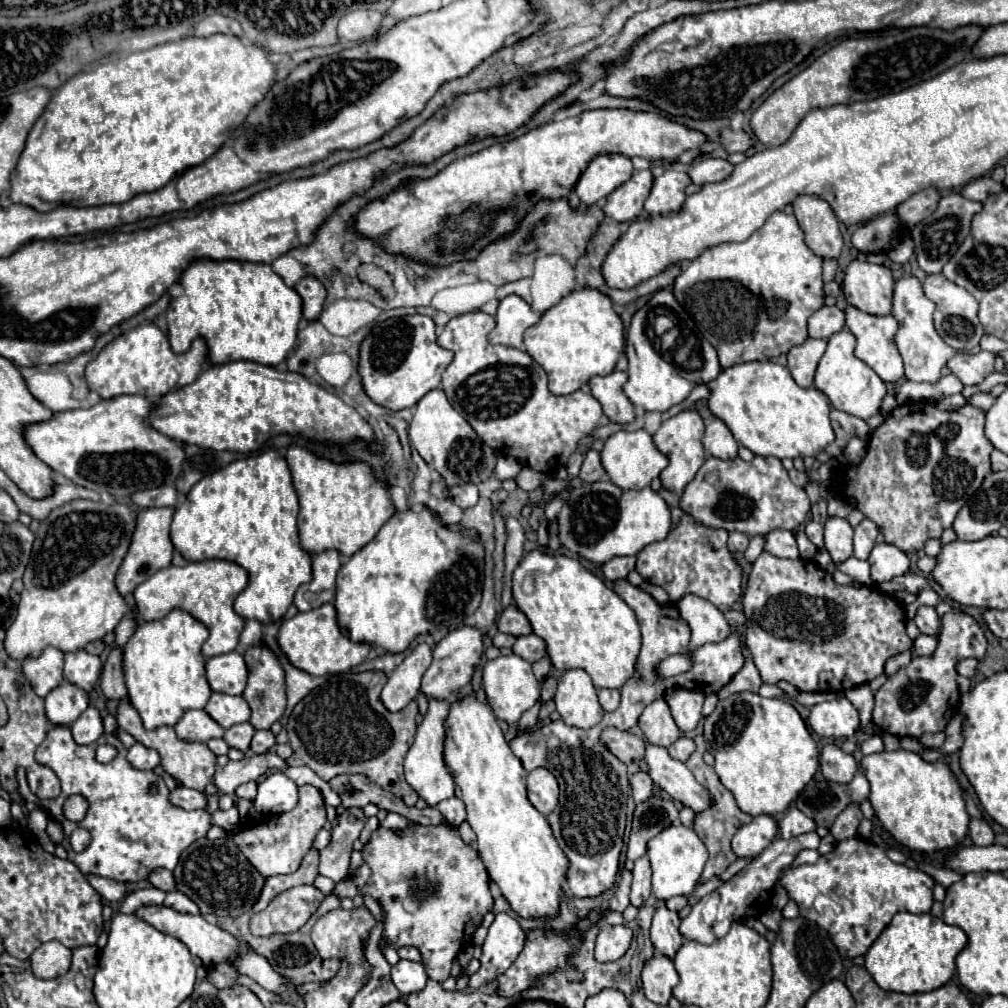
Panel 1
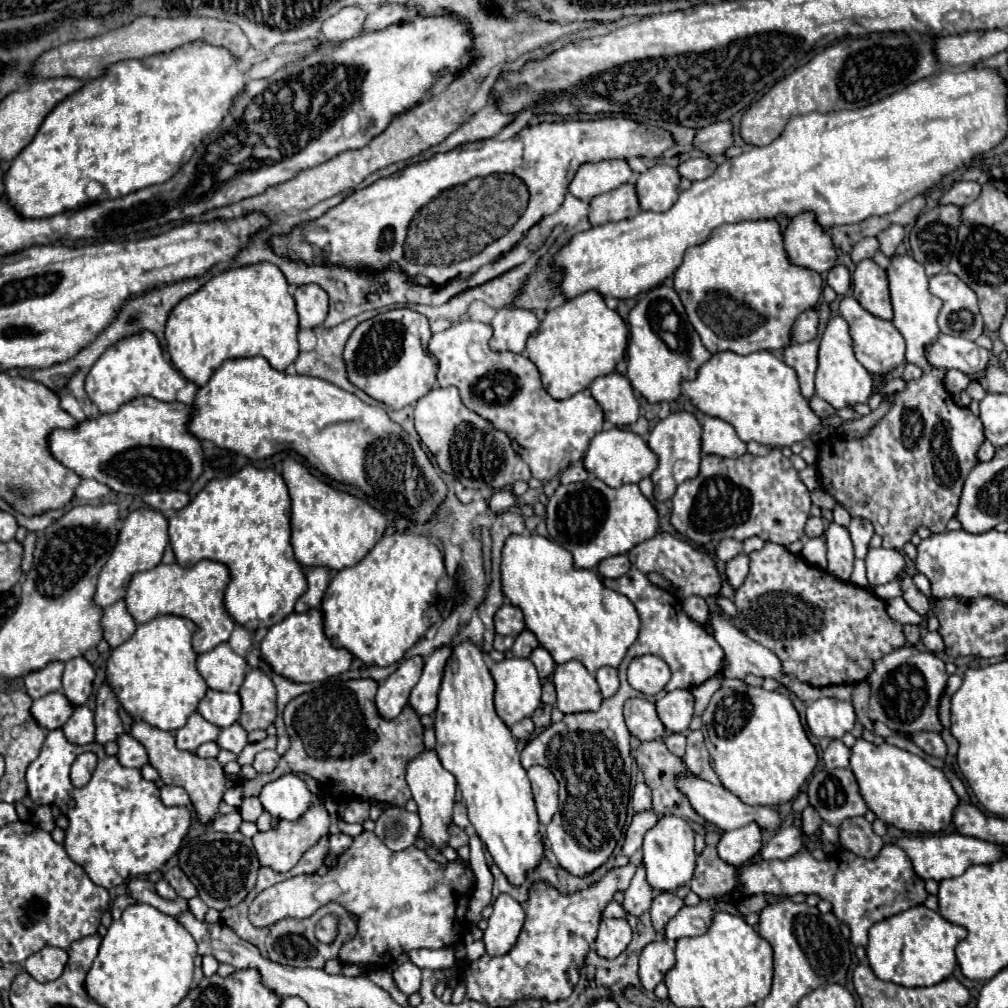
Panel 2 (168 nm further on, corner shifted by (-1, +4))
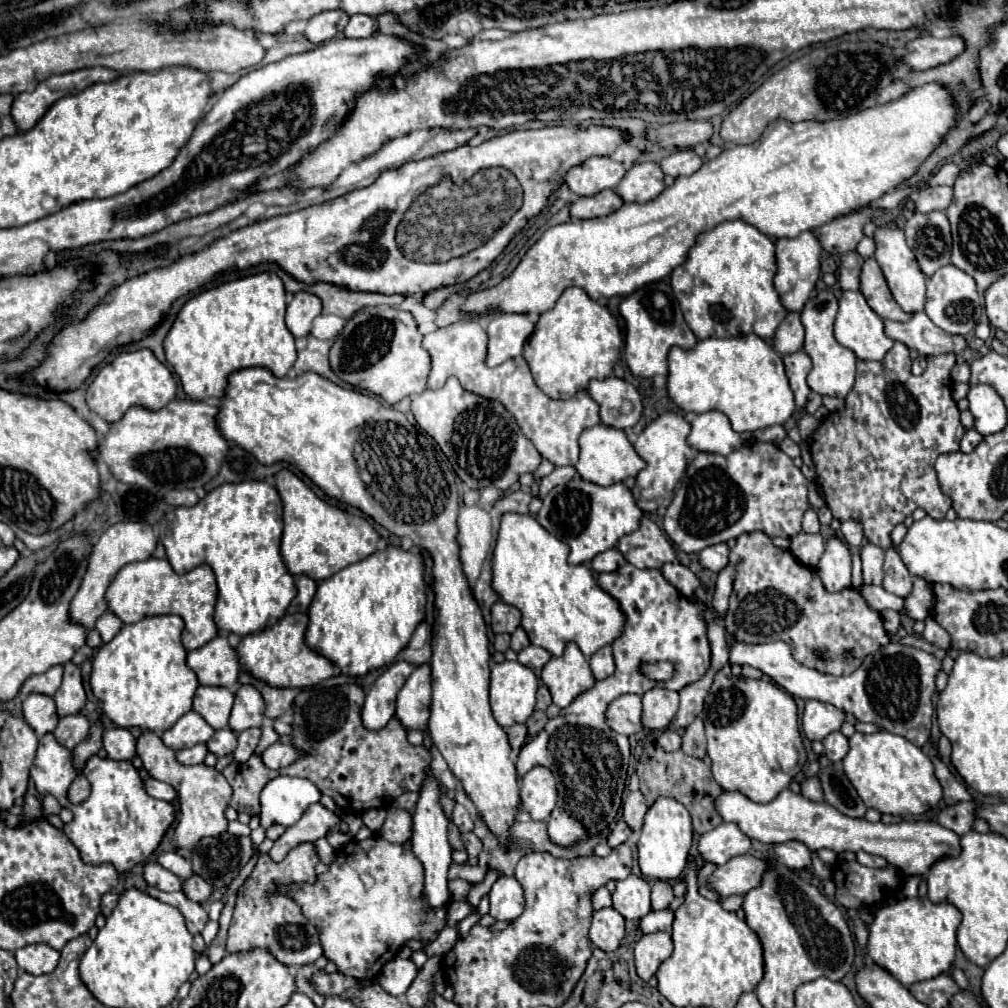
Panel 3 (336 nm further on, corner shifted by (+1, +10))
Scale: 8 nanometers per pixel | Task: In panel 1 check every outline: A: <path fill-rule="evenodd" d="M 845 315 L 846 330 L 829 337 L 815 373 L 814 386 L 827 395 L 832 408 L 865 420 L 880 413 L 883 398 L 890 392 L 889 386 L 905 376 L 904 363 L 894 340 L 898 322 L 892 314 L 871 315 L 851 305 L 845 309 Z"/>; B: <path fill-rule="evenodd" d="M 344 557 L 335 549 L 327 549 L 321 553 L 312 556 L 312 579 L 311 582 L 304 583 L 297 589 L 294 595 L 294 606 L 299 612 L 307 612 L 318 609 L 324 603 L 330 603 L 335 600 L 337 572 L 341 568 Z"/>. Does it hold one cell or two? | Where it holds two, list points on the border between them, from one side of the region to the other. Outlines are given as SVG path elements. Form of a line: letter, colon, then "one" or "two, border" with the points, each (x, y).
A: two, border (846, 330), (855, 337), (853, 353), (889, 385)
B: one

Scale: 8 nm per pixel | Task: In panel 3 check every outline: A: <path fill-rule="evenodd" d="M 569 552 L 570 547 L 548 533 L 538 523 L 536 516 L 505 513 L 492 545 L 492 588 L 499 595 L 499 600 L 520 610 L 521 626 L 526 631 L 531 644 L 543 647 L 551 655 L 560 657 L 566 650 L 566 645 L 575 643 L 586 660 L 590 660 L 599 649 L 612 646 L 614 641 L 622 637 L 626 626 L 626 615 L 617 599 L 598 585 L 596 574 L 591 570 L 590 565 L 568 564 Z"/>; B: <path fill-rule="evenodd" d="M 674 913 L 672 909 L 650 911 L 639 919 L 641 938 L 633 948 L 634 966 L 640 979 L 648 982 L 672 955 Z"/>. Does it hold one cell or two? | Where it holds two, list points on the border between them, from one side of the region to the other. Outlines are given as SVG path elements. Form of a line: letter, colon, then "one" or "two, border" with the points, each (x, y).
A: one
B: two, border (642, 934), (656, 931), (663, 931), (669, 934)

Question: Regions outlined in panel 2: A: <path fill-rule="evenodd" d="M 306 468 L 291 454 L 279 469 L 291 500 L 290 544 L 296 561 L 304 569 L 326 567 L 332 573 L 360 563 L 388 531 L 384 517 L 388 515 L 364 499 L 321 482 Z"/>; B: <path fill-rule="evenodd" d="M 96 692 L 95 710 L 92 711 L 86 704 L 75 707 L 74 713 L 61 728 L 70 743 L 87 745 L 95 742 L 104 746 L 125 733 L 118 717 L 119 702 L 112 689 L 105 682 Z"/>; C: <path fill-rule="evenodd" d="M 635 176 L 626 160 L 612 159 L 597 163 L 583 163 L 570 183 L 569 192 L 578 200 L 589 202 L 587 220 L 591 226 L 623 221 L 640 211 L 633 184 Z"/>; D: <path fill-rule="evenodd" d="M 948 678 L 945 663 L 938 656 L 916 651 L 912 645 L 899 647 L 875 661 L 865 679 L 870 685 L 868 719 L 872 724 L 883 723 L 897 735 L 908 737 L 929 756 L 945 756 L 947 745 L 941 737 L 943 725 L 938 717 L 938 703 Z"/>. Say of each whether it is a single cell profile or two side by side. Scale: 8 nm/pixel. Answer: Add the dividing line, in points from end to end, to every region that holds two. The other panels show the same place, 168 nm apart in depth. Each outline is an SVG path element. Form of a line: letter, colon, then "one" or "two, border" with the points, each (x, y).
A: one
B: two, border (93, 711), (94, 726), (94, 741)
C: two, border (632, 182), (625, 182), (612, 190), (597, 194), (588, 201)
D: two, border (940, 733), (932, 730), (922, 730), (908, 737)

